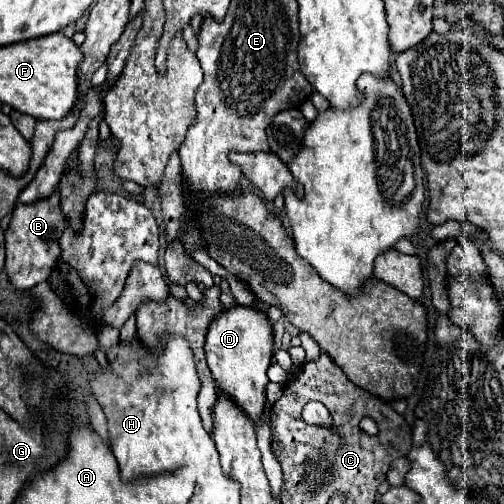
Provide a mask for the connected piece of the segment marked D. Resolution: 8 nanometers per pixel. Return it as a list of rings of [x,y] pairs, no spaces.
[[[237,304],[231,310],[223,310],[223,316],[217,316],[217,320],[209,326],[205,356],[219,392],[231,398],[253,424],[259,424],[265,418],[265,392],[269,384],[267,368],[273,358],[273,334],[267,316],[257,306]]]

